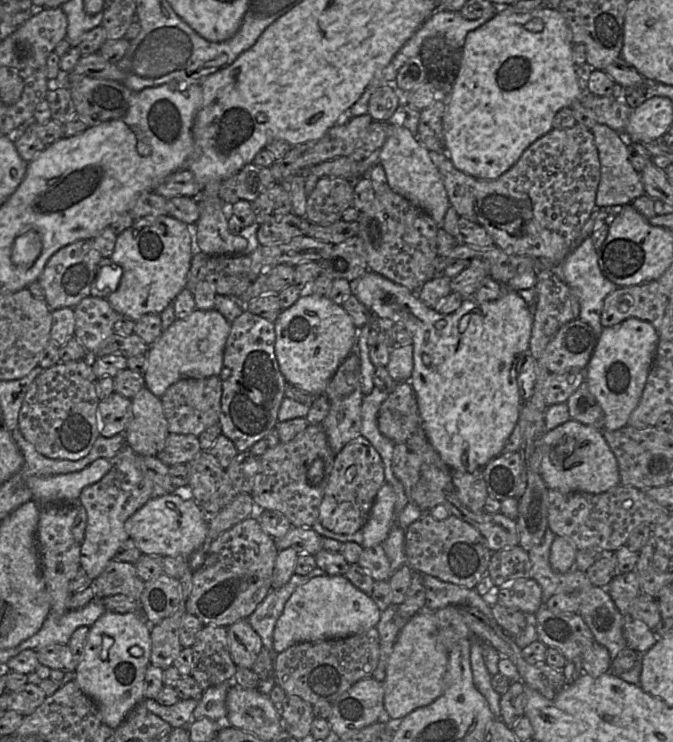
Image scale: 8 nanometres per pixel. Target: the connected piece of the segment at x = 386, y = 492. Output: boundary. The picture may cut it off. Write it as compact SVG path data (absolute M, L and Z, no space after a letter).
M385 482L379 489L367 522L362 528L363 542L361 546L363 549L372 548L386 540L394 526L395 502L394 489L391 484Z

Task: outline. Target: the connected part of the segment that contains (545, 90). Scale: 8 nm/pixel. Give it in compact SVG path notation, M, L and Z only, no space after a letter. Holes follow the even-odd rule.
M511 6L499 7L499 11L486 23L475 30L470 31L461 48L461 62L454 80L452 90L447 97L446 110L443 115L443 135L446 152L453 165L461 172L482 180L494 180L508 171L519 159L522 153L537 139L553 129L552 123L555 115L565 107L571 107L576 100L582 102L583 90L580 89L576 74L576 64L572 56L573 41L571 30L563 14L551 7L521 13ZM534 19L543 21L543 30L532 32L526 28L526 24Z

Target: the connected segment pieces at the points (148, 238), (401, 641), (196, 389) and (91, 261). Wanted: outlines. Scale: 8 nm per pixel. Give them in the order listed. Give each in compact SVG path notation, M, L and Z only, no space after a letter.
M170 215L147 216L117 236L110 259L123 269L118 288L106 298L117 313L138 321L148 313L161 314L188 282L193 254L187 224Z
M423 607L401 629L386 665L384 708L389 721L399 721L412 711L429 705L445 690L448 652L437 638L435 611Z
M220 376L202 379L184 378L171 385L160 398L169 433L192 434L199 437L207 428L219 423L221 397L222 380Z
M83 239L59 249L47 262L38 282L45 292L45 302L53 310L74 308L91 294L92 283L98 280L98 265L102 255L94 239Z

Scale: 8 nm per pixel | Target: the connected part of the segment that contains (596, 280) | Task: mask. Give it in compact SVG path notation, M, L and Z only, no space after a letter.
M591 237L584 239L565 258L561 266L554 266L551 271L563 280L577 297L580 306L579 318L592 327L597 340L602 333L601 312L605 297L616 290L618 286L608 280L601 272L598 265L597 250Z

